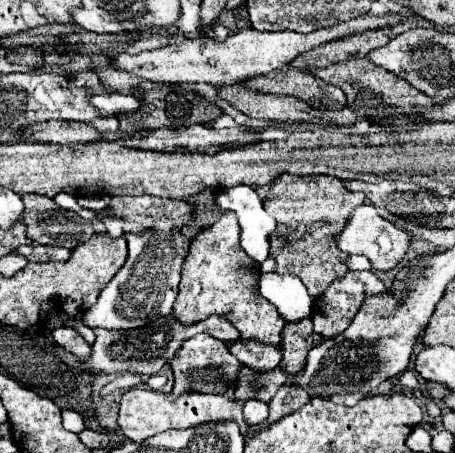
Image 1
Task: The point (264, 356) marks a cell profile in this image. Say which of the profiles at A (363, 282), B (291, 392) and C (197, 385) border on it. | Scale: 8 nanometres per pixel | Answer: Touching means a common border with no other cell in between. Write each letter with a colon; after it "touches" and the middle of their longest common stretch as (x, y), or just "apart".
A: apart
B: apart
C: touches (233, 354)

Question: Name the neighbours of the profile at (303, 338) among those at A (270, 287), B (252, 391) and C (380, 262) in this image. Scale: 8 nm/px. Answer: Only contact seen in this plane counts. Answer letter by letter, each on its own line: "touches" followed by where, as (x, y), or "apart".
A: touches (299, 320)
B: touches (286, 371)
C: apart

